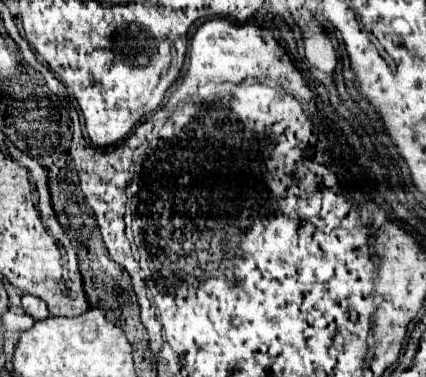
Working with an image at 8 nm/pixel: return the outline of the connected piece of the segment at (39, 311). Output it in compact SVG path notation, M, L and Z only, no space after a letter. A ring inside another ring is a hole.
M24 295L22 297L22 307L34 319L46 319L46 317L50 317L50 313L46 309L46 303L42 299L34 297L34 295Z

